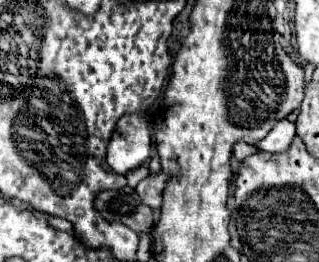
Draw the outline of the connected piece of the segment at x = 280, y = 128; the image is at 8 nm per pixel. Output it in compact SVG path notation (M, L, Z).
M279 120L271 132L265 136L265 140L257 142L257 150L267 150L267 152L283 152L289 148L289 142L295 136L295 124L289 120Z

